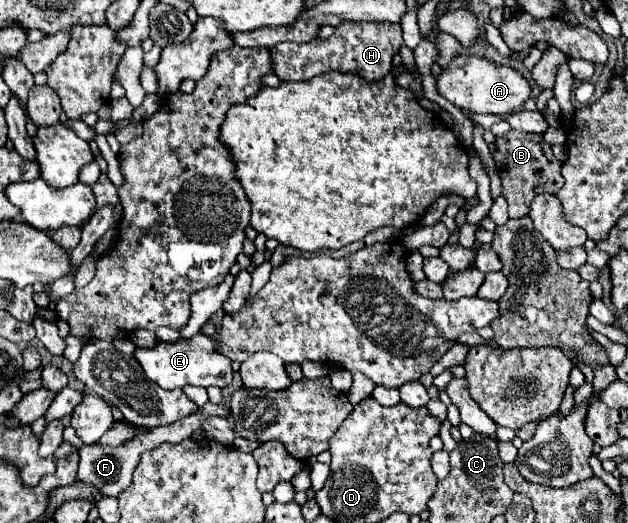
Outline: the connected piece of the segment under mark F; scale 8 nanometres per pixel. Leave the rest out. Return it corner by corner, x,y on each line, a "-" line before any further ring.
206,403
202,407
202,413
198,413
198,417
186,417
186,421
176,421
174,425
166,425
166,427
156,427
156,429
146,429
146,427
138,427
134,429
134,437
124,441
122,445
118,447
112,447
112,445
80,445
80,467
78,467
78,481
80,483
88,483
92,485
94,489
98,489
100,493
108,495
108,497
118,497
124,489
130,487
132,483
132,473
140,461
140,455
144,451
150,451
150,449
156,449
160,447
162,443
180,443
184,439
188,439
196,429
200,429
202,425
202,417
212,417
212,415
218,415
218,417
228,417
230,411
224,409
222,405
212,405
212,403

